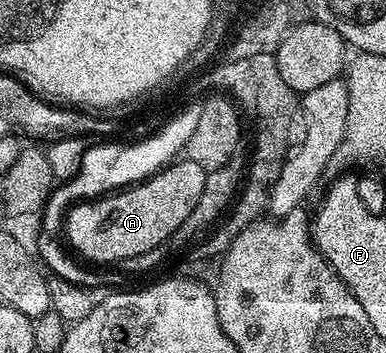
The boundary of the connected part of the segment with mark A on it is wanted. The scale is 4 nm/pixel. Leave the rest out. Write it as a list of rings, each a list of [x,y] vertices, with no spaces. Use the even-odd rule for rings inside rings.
[[[176,160],[171,164],[165,166],[163,169],[157,171],[152,177],[148,177],[145,180],[130,185],[127,188],[121,189],[119,192],[109,193],[107,196],[97,197],[95,200],[84,200],[79,204],[73,205],[66,214],[66,232],[68,228],[68,240],[67,245],[77,250],[81,254],[81,259],[89,258],[92,262],[112,262],[108,264],[119,264],[124,258],[130,256],[142,256],[142,252],[150,252],[150,248],[158,248],[158,244],[162,244],[173,232],[178,228],[178,224],[182,224],[182,220],[186,220],[186,216],[190,216],[190,212],[194,212],[194,208],[198,204],[199,198],[202,197],[202,188],[206,188],[206,176],[208,171],[202,169],[198,164],[187,160]]]

